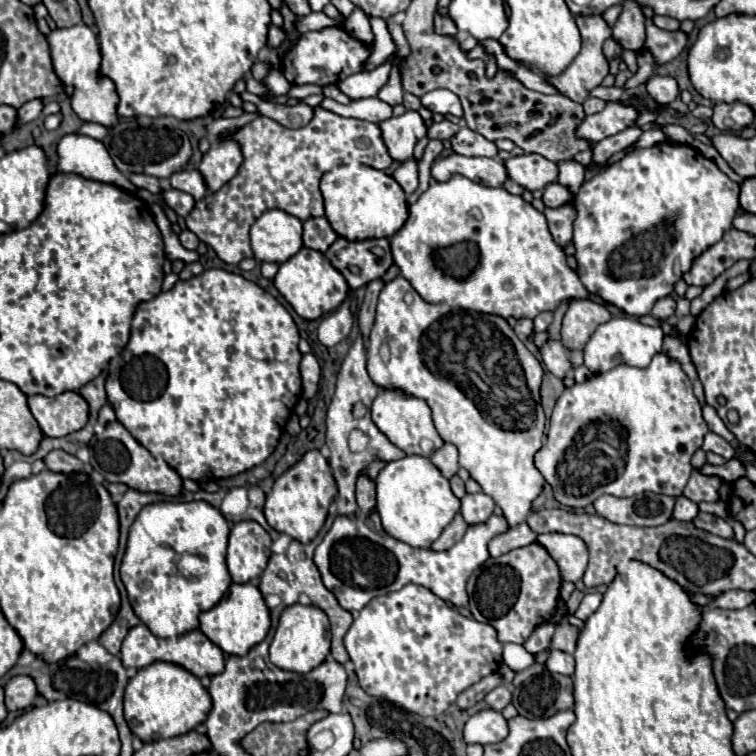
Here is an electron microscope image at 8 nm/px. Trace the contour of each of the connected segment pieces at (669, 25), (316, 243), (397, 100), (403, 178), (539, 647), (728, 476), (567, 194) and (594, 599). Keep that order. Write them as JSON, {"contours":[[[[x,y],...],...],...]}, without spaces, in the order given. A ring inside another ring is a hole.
{"contours":[[[[654,16],[652,22],[662,30],[678,30],[680,28],[680,22],[676,18],[668,18],[668,16]]],[[[310,218],[304,222],[304,246],[306,248],[326,252],[334,244],[336,238],[338,234],[332,230],[326,218]]],[[[398,60],[392,62],[392,72],[390,72],[388,84],[378,92],[378,98],[384,100],[384,102],[390,106],[402,104],[402,96],[404,96],[404,90],[402,90],[402,84],[400,84],[400,74],[398,74],[398,68],[396,68],[396,62],[398,62]]],[[[416,158],[402,162],[396,170],[394,170],[394,180],[402,186],[402,190],[410,196],[416,188],[418,188],[418,162]]],[[[544,622],[540,624],[532,636],[524,642],[524,648],[530,652],[530,654],[540,654],[544,650],[550,648],[550,642],[552,642],[552,636],[554,636],[554,624],[552,622]]],[[[732,458],[732,460],[728,460],[724,466],[704,464],[704,466],[700,468],[700,472],[702,472],[704,476],[716,476],[716,478],[720,478],[722,482],[734,482],[734,480],[738,480],[740,476],[744,476],[744,464],[738,462],[736,458]]],[[[552,182],[552,184],[548,184],[548,186],[544,188],[542,200],[544,200],[544,204],[546,204],[548,208],[560,208],[560,206],[564,206],[564,204],[570,204],[570,202],[574,200],[574,194],[572,194],[568,188],[564,188],[562,184]]],[[[588,592],[588,594],[584,596],[584,600],[580,602],[578,610],[574,612],[574,616],[580,618],[580,620],[586,620],[586,618],[600,606],[600,602],[602,602],[602,594],[598,594],[598,592]]]]}

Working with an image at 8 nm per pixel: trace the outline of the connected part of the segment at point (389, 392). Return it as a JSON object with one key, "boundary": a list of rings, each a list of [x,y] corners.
{"boundary":[[[382,388],[380,394],[374,398],[372,406],[370,406],[370,414],[372,414],[372,422],[376,424],[376,428],[400,450],[404,450],[406,454],[422,454],[420,448],[420,440],[428,438],[434,444],[434,450],[440,448],[444,442],[432,422],[432,412],[428,408],[428,404],[416,396],[406,394],[400,388]]]}

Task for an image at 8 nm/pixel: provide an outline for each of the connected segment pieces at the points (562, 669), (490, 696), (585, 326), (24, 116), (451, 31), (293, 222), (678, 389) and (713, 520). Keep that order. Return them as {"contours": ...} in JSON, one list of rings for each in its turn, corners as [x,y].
{"contours":[[[[550,650],[550,656],[544,662],[544,666],[548,672],[558,672],[558,674],[566,674],[566,676],[574,674],[574,658],[560,650]]],[[[496,686],[492,692],[488,692],[488,694],[486,694],[486,698],[484,698],[484,700],[490,704],[490,708],[494,708],[494,710],[502,712],[502,710],[504,710],[504,706],[506,706],[506,704],[510,704],[512,694],[510,694],[510,690],[508,690],[506,686]]],[[[572,300],[562,320],[562,344],[568,350],[582,350],[594,330],[610,318],[612,314],[592,300]]],[[[30,100],[30,102],[26,102],[26,104],[18,110],[18,122],[16,122],[16,126],[22,126],[22,124],[38,118],[40,112],[42,112],[42,100]]],[[[436,14],[434,18],[434,32],[440,36],[456,36],[458,28],[454,26],[454,22],[450,18],[442,18],[440,14]]],[[[268,210],[252,224],[250,240],[256,260],[284,264],[302,248],[302,222],[284,210]]],[[[658,352],[650,366],[648,368],[628,368],[626,364],[620,364],[608,372],[600,372],[600,374],[594,374],[592,378],[588,378],[586,382],[582,384],[574,384],[570,388],[566,388],[562,392],[562,396],[558,398],[556,406],[554,406],[554,412],[552,412],[552,422],[550,422],[550,430],[548,430],[548,442],[546,446],[536,454],[536,468],[542,472],[544,480],[552,486],[554,490],[554,496],[556,500],[562,504],[562,506],[568,506],[568,508],[584,508],[588,504],[592,504],[598,496],[602,494],[612,494],[612,496],[618,496],[618,498],[628,498],[628,496],[636,496],[636,494],[644,494],[644,492],[654,492],[654,494],[666,494],[666,496],[680,496],[690,474],[692,474],[692,454],[702,448],[702,442],[704,442],[704,436],[708,434],[708,424],[704,424],[704,418],[702,418],[702,408],[692,392],[692,382],[690,378],[686,376],[682,364],[674,358],[670,358],[668,354],[664,352]]],[[[698,512],[698,516],[692,520],[692,524],[700,530],[706,530],[710,534],[716,534],[720,538],[732,538],[734,532],[732,532],[732,526],[724,520],[724,518],[718,518],[714,514],[704,514],[704,512]]]]}

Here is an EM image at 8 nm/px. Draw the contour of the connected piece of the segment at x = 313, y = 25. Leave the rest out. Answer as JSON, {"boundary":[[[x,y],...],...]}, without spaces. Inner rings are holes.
{"boundary":[[[312,12],[312,14],[308,14],[308,16],[302,18],[302,32],[320,30],[320,28],[332,28],[332,26],[340,26],[344,22],[346,22],[344,16],[328,18],[324,12]]]}

